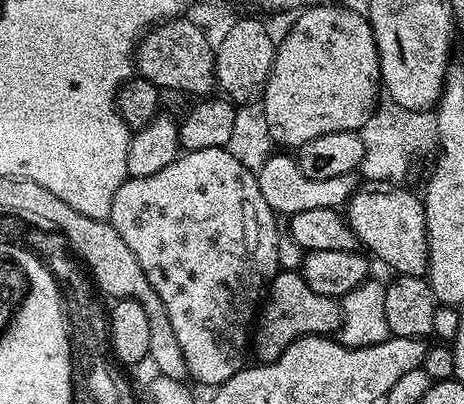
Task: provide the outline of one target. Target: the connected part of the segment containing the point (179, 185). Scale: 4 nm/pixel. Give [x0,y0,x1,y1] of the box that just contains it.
[109,146,279,388]

